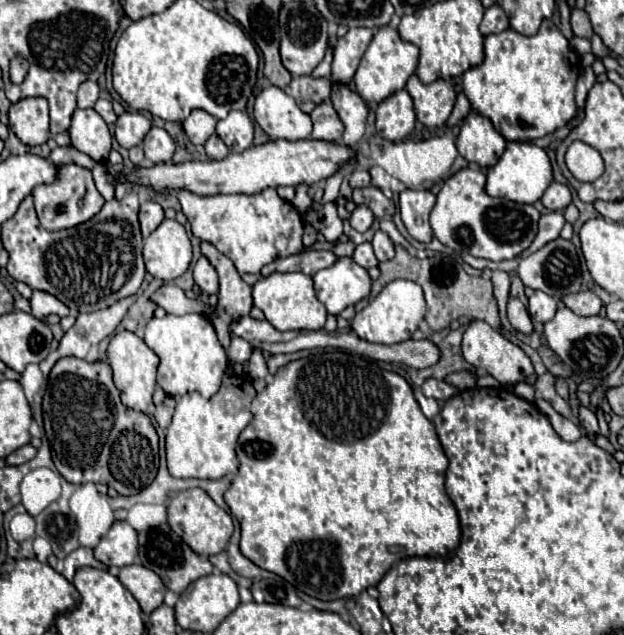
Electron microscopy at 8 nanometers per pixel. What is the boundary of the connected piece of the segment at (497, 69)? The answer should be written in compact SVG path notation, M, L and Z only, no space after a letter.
M543 19L539 33L527 37L513 29L485 37L485 59L481 65L463 73L463 91L471 101L471 109L487 115L495 129L507 141L533 141L563 127L575 115L575 81L581 71L579 55L569 47L559 27L551 19Z

